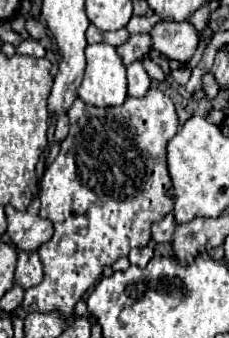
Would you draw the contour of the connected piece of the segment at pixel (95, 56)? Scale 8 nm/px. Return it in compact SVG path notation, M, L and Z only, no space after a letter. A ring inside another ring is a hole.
M105 42L91 44L85 50L87 70L79 86L79 98L85 104L107 108L121 106L127 98L125 64L117 50Z

